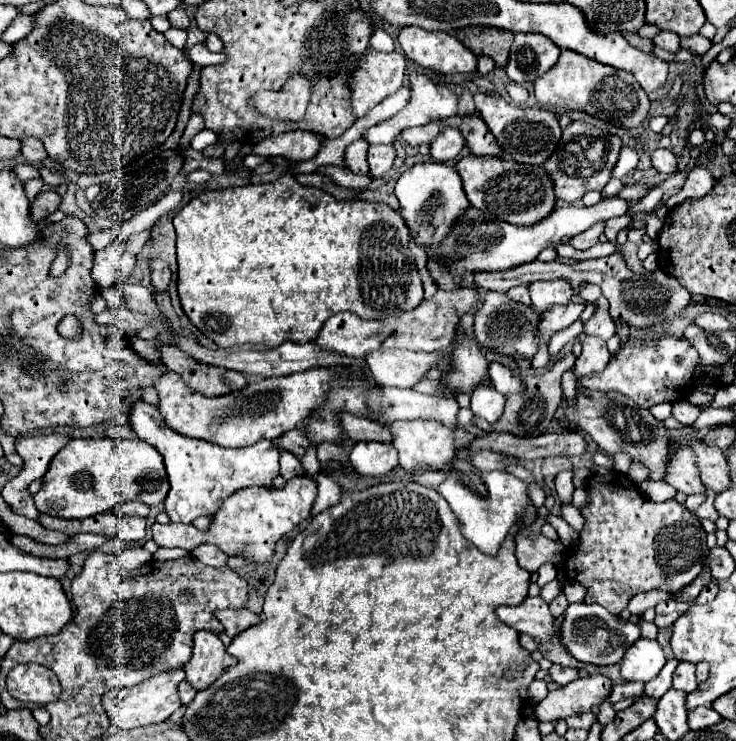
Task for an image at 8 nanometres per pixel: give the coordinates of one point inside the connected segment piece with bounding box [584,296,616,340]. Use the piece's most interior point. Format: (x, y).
(600, 324)

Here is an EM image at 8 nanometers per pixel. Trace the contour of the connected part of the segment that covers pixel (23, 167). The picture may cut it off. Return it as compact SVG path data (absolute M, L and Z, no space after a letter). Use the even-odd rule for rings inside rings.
M16 164L16 166L14 166L14 172L16 172L16 176L18 176L22 182L40 176L40 174L38 174L38 168L36 168L34 164Z

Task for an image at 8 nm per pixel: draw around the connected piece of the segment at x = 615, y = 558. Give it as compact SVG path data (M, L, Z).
M616 470L590 476L590 480L586 482L586 492L590 500L586 506L580 508L580 514L586 520L584 528L580 530L580 546L570 552L564 564L566 574L588 588L584 600L586 604L600 604L608 612L620 614L624 606L628 606L630 598L638 592L664 590L672 594L690 584L694 576L698 576L708 556L706 532L700 520L684 504L676 500L666 500L662 504L642 500L640 490L636 486L624 486L622 474Z

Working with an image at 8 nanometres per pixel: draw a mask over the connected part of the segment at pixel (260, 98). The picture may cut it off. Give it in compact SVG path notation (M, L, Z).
M292 72L282 90L259 92L250 100L258 113L280 120L300 120L302 108L308 106L314 90L314 80L304 72Z

